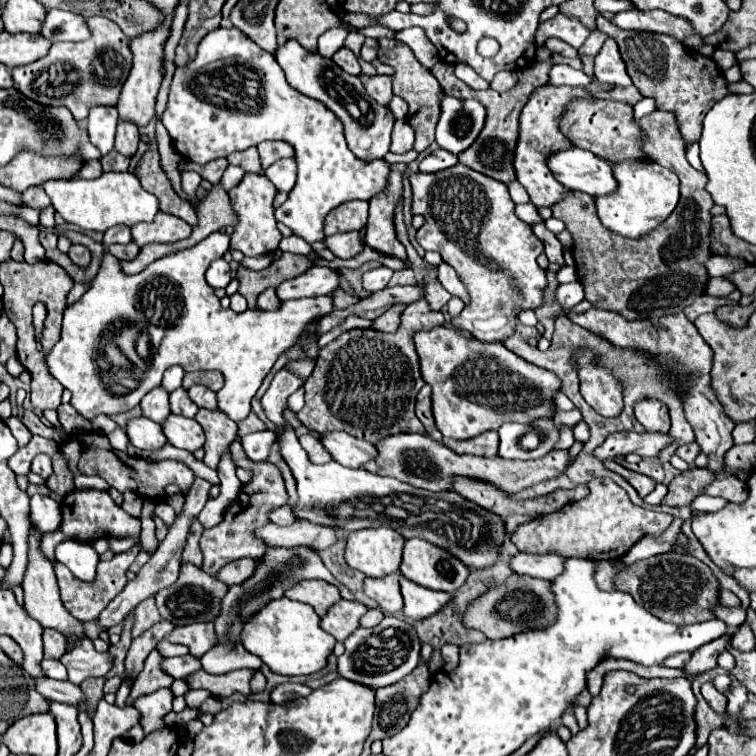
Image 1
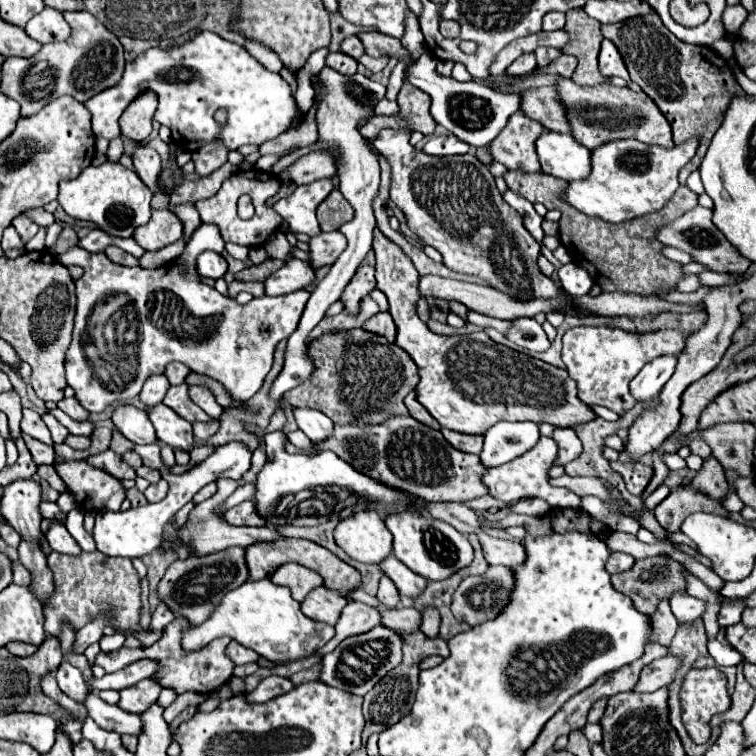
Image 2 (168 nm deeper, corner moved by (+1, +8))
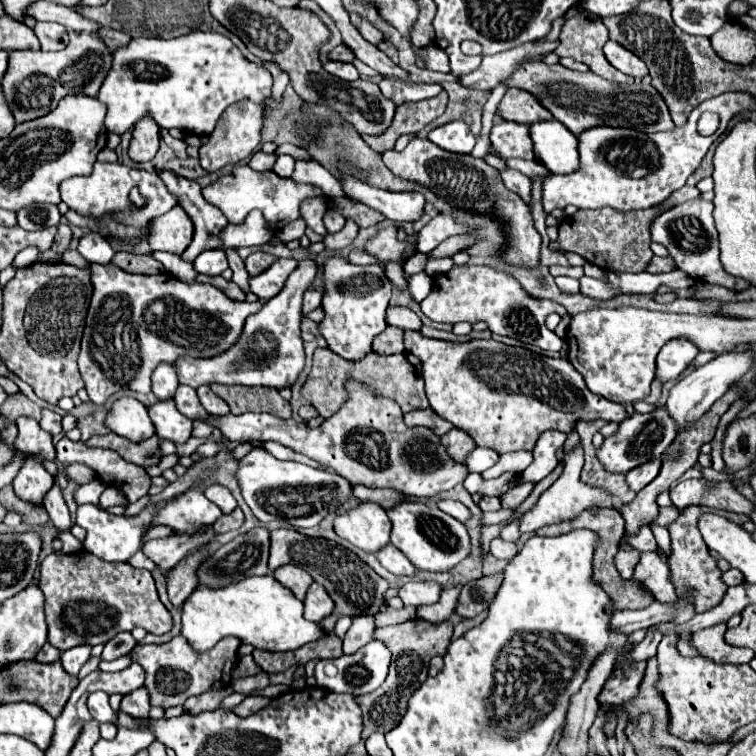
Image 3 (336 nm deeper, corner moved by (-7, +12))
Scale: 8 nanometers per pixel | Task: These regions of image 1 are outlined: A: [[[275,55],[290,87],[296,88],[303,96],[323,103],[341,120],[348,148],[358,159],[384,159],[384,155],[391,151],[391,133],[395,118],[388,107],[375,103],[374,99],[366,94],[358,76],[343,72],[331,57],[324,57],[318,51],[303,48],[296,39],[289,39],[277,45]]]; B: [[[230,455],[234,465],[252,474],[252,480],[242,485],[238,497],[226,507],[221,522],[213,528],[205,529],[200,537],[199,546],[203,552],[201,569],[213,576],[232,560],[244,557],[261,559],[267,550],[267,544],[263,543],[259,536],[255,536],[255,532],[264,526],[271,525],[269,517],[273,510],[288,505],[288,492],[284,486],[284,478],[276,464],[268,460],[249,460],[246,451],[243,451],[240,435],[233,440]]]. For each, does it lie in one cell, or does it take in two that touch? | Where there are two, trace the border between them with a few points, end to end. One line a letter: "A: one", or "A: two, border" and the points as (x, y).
A: one
B: one

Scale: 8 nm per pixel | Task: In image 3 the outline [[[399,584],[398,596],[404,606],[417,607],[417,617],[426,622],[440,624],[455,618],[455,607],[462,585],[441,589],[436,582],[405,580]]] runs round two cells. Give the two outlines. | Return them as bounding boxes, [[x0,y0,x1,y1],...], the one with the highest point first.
[[398,579,442,607],[417,585,462,624]]

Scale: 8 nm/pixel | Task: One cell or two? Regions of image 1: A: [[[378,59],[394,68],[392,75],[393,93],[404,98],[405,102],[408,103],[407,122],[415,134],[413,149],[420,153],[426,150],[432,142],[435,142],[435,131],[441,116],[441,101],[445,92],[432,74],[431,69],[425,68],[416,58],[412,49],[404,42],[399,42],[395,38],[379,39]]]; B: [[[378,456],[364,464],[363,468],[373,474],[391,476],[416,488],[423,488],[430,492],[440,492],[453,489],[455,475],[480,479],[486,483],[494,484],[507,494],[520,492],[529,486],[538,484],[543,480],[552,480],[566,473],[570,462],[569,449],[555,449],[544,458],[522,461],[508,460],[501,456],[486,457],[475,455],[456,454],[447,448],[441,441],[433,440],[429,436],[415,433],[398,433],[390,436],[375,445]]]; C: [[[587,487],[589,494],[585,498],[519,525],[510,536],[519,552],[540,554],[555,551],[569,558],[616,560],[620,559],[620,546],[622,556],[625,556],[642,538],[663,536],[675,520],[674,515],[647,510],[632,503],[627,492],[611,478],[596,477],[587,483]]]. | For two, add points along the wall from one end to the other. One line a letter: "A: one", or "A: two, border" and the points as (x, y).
A: one
B: one
C: one

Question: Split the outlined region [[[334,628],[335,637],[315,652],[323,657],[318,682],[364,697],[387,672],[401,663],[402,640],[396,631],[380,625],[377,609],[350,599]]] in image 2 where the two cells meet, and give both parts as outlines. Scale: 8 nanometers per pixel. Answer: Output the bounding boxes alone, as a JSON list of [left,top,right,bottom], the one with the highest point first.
[[315,600,380,656],[318,625,402,697]]

